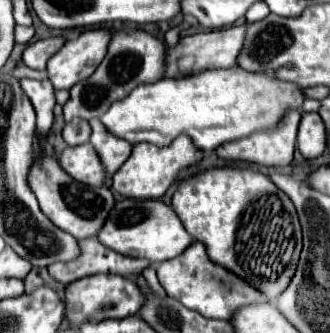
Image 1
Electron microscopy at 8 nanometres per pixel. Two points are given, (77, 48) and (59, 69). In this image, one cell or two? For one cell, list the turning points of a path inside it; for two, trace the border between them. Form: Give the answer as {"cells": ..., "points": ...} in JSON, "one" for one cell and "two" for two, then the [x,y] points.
{"cells":"one","points":[[69,55],[62,69]]}

